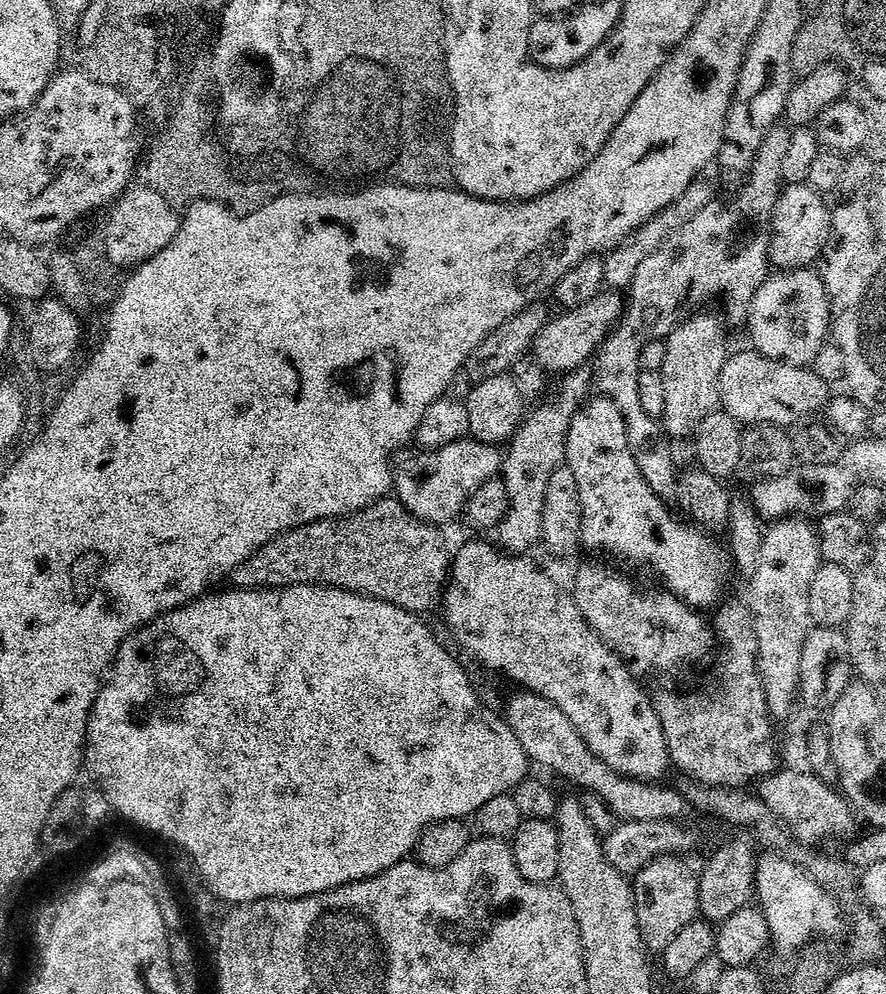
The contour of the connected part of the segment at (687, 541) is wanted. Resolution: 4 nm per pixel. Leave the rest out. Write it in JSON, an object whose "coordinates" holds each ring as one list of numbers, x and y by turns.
{"coordinates":[[593,398,582,405,578,414,574,414,568,435,566,466,574,470,574,478,578,482,578,494,584,511,580,543,585,549,605,552,606,555,613,556,613,558,608,557,613,561,621,560,632,568,649,568,654,575,660,576,661,582,664,583,661,585,667,591,679,596,691,608,712,610,721,603,724,587,728,584,728,568,730,572,725,549,721,545,720,549,712,541,715,539,705,534,699,527,688,522,683,524,668,509,671,508,669,501,663,500,658,494,654,494,654,490,650,490,650,482,642,478,642,470,638,470,638,462,634,454,630,454,630,438,626,430,626,422,618,406,614,406,614,402]]}

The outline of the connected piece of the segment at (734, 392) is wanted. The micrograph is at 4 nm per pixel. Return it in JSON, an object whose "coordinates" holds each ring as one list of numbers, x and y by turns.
{"coordinates":[[747,350,729,355,728,361,720,371,720,390,718,404,722,411,740,426,750,424,777,424,780,428,788,428,797,424,799,420,807,420,819,410,827,409,830,399,829,381,818,378,818,374,811,367,789,364,782,360,772,360,762,356,755,350]]}

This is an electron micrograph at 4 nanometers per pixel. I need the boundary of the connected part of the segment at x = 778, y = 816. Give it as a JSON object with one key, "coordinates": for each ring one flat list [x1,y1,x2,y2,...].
{"coordinates":[[779,769,759,781,756,794,768,806,775,819,785,826,789,835,801,845,818,846,816,844,832,838,844,838,848,835,851,837,857,831,855,830,857,817,851,804,833,785,822,782,809,771]]}

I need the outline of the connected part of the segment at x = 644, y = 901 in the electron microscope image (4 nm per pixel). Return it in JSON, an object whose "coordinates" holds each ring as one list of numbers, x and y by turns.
{"coordinates":[[663,856,634,877,638,926,649,953,663,954,675,936,700,916,700,877,686,861,679,856]]}

